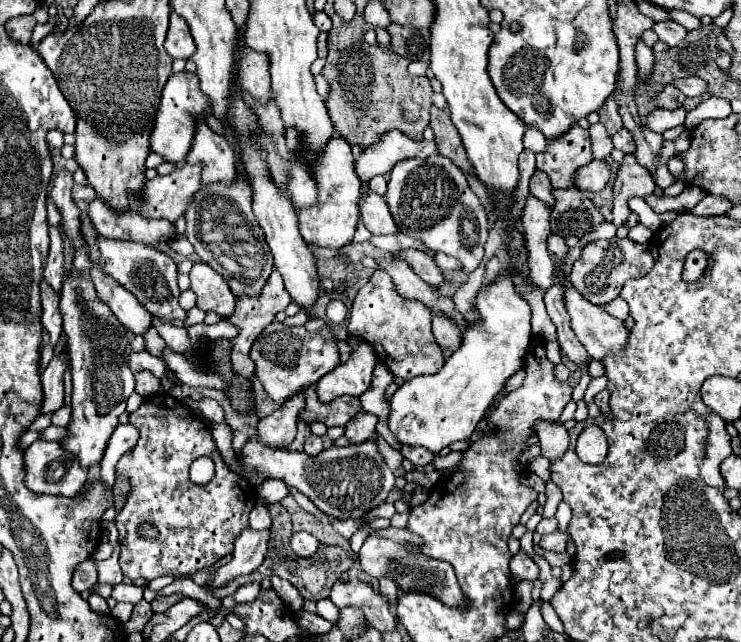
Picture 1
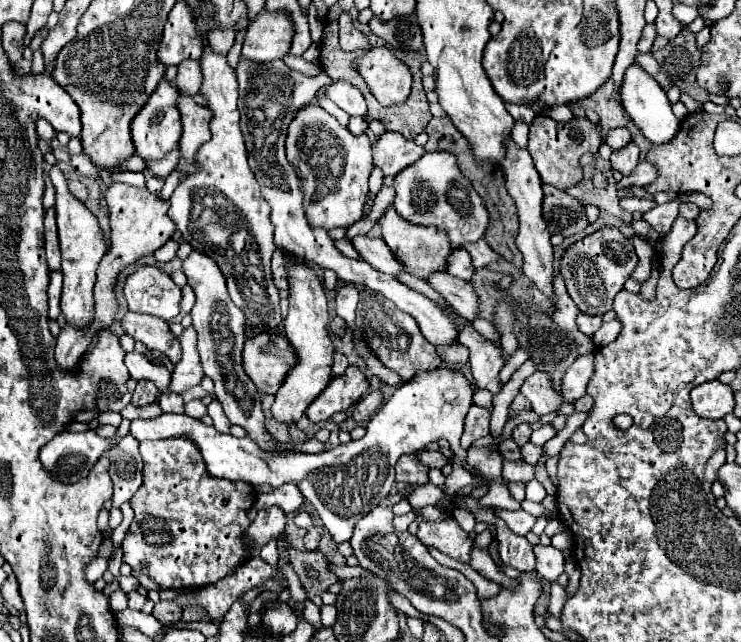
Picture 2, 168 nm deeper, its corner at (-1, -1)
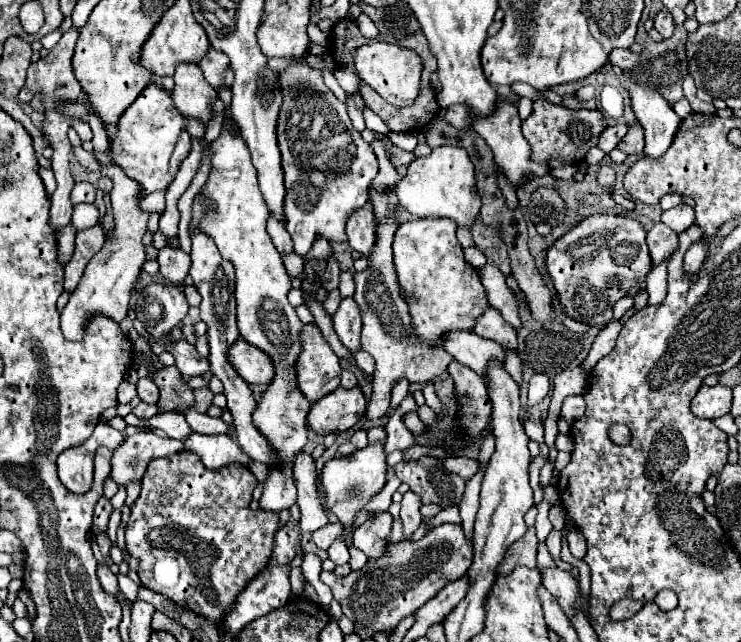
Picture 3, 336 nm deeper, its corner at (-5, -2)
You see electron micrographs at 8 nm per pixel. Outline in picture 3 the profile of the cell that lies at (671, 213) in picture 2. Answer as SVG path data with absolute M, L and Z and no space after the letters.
M668 262L654 266L654 272L650 272L650 276L648 276L646 292L648 292L648 304L650 306L660 304L666 296L666 264Z

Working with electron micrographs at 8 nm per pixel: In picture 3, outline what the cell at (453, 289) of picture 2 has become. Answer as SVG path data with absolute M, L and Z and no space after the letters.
M488 308L486 316L478 318L478 324L474 326L474 332L482 338L498 342L504 350L516 352L516 348L518 348L516 330L508 322L504 322L504 318L500 316L500 312L496 308Z

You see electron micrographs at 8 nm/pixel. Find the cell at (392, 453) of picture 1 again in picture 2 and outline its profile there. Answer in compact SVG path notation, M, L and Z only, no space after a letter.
M412 455L412 463L410 457L402 463L396 463L396 481L402 483L428 483L428 467L418 463L418 459Z

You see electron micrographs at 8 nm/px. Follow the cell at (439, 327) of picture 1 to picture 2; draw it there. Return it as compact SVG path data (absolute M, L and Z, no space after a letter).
M458 341L452 345L438 345L436 351L444 361L450 361L450 363L466 363L468 361L468 349Z

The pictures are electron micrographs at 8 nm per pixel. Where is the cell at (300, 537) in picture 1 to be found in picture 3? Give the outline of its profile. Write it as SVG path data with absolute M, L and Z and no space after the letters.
M328 524L326 528L316 530L312 536L314 536L316 546L322 548L322 550L326 550L342 532L344 532L344 526L342 526L342 524Z

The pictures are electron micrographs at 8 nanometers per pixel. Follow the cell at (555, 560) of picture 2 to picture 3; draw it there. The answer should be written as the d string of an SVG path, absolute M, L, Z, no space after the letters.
M548 568L542 570L542 584L550 594L556 596L560 608L568 618L576 614L576 598L578 598L578 582L572 578L570 572L564 572L560 568Z

